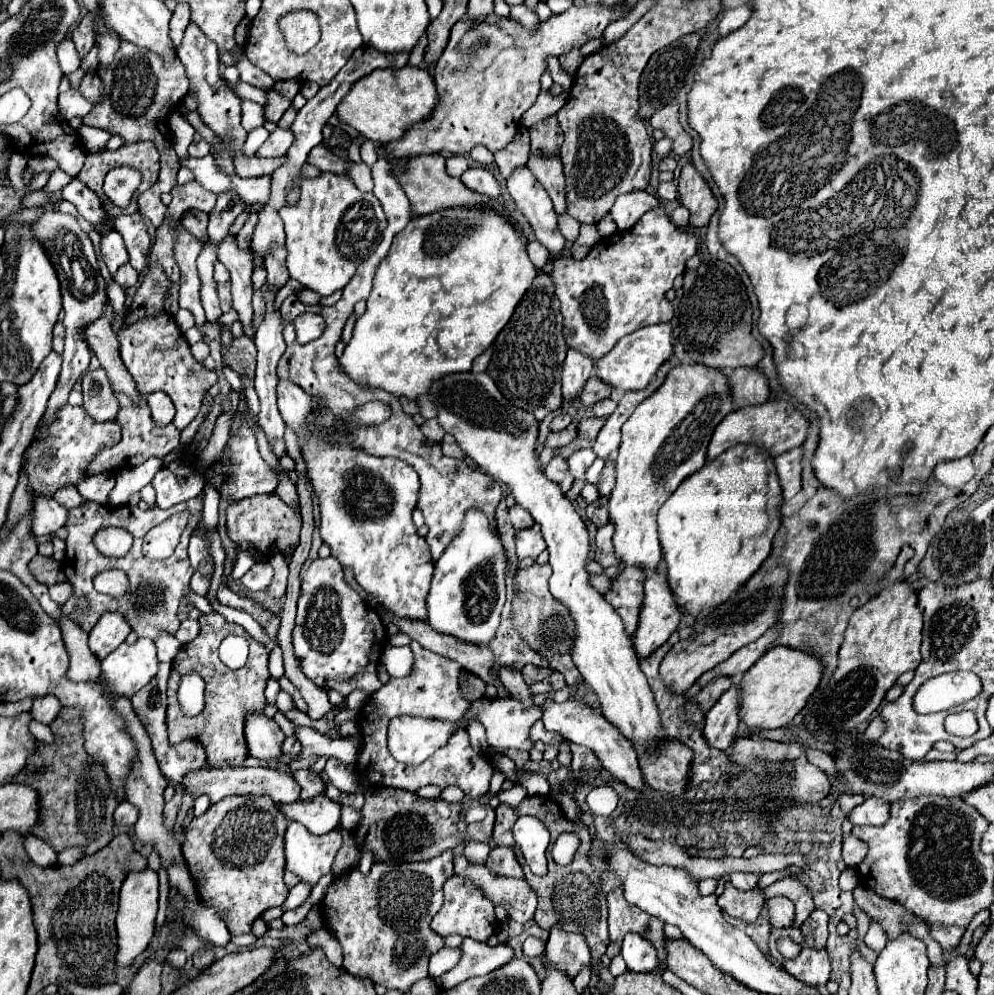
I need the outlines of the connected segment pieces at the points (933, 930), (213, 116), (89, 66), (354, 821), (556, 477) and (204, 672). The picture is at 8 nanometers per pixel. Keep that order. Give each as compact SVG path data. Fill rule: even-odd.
M927 924L929 928L929 934L931 938L935 938L943 948L953 948L959 944L965 928L961 926L933 926L933 924Z
M191 22L185 30L185 38L181 42L181 46L177 48L177 56L181 58L181 62L187 68L187 78L189 78L189 90L195 92L197 100L199 100L199 108L197 112L201 114L203 122L217 132L219 136L233 140L233 156L235 156L235 168L237 168L237 176L239 178L259 178L259 176L269 176L283 160L247 160L241 152L243 142L247 138L247 132L241 126L241 100L221 82L221 74L219 74L219 54L217 54L217 44L211 38L205 38L205 34L201 34L201 30Z
M94 44L92 49L81 59L80 68L85 72L95 71L99 64L98 61L99 45Z
M343 806L343 818L341 818L341 826L345 828L345 830L353 830L355 826L359 824L359 812L357 810L353 810L353 808L347 808L347 806Z
M553 456L551 458L551 462L545 468L545 476L549 480L557 482L563 492L567 492L573 484L573 476L569 474L569 466L567 466L567 460L563 456Z
M213 612L213 614L203 614L199 618L199 626L201 632L199 636L181 646L179 654L173 660L173 670L169 676L169 688L167 688L167 696L169 696L169 706L167 706L167 734L169 734L169 742L175 746L183 740L195 740L201 742L201 746L205 748L207 754L207 766L209 768L219 768L219 766L245 766L245 760L249 758L249 750L245 748L245 714L249 710L257 710L263 712L265 710L265 684L269 680L269 652L265 650L263 644L259 644L257 640L253 640L251 636L247 636L245 628L227 622L221 614ZM229 634L241 634L247 638L249 642L249 658L247 664L239 670L229 670L217 656L219 644L225 636ZM187 672L197 672L203 680L205 680L205 708L199 716L185 716L181 710L181 704L177 700L177 688L181 678Z

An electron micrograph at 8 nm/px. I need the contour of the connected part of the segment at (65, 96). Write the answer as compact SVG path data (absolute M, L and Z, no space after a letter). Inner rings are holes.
M69 88L67 92L59 94L59 110L63 120L71 120L75 116L85 116L91 112L91 102L83 98L77 88Z

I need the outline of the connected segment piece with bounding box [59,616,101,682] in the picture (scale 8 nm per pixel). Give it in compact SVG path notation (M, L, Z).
M61 618L59 622L63 640L71 658L71 666L67 670L67 678L73 682L85 682L85 680L99 680L101 676L101 664L97 656L89 650L87 644L87 632L83 632L75 622L69 618Z

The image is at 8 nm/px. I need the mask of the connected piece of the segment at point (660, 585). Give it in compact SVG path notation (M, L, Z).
M661 560L661 564L645 580L645 600L643 600L637 632L633 636L635 652L637 652L639 658L649 656L655 648L659 648L663 642L667 642L667 638L671 636L671 632L675 632L675 628L677 628L677 624L679 624L681 616L683 616L681 606L677 606L677 600L673 598L673 590L669 590L669 584L667 584L663 568L665 568L665 562Z

